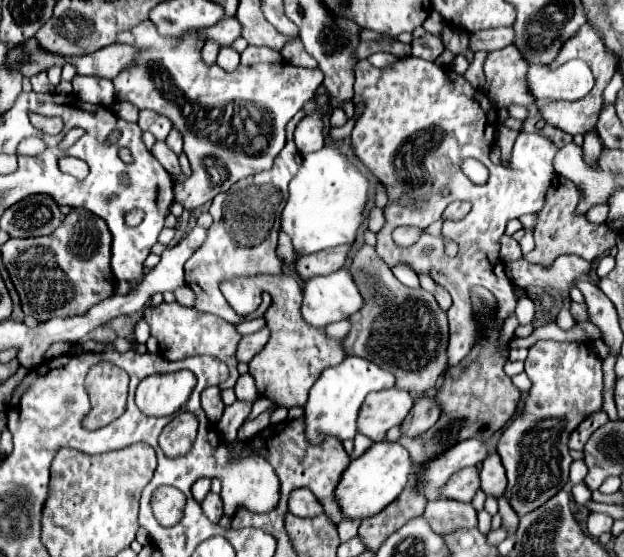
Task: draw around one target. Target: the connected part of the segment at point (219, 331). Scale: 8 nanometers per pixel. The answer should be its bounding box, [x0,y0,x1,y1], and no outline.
[144,301,242,389]

